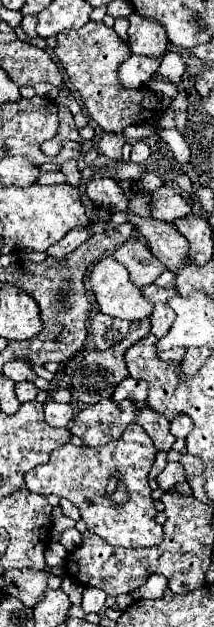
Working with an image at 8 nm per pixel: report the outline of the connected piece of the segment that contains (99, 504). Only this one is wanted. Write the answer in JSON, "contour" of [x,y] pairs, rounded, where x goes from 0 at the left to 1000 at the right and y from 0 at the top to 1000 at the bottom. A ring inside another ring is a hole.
{"contour":[[[607,676],[579,686],[561,702],[533,702],[495,711],[411,715],[299,708],[234,724],[234,737],[150,746],[121,756],[121,778],[168,788],[271,788],[280,794],[336,797],[383,820],[383,829],[411,836],[411,848],[458,852],[514,871],[570,874],[682,874],[757,864],[757,839],[720,833],[720,804],[710,781],[692,775],[692,753],[720,740],[729,715],[682,692],[682,686],[645,676]],[[533,750],[570,756],[561,769],[589,775],[607,797],[561,804],[561,810],[523,810],[514,794],[495,794],[495,769],[533,759]]]}

